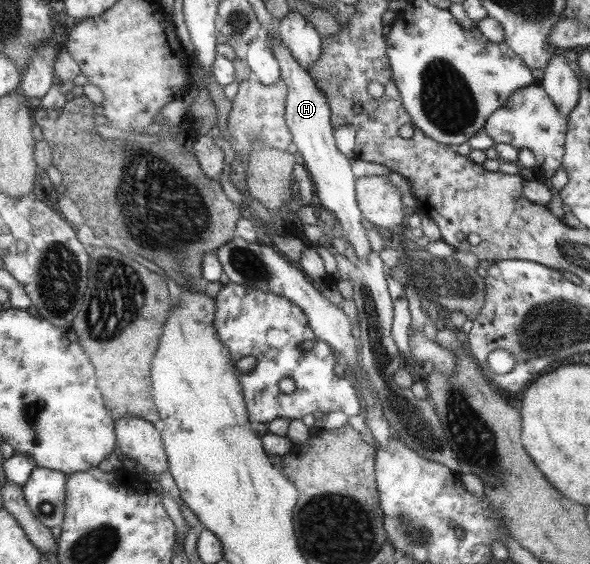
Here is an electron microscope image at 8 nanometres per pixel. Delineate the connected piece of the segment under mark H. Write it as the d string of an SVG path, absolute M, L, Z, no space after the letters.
M264 36L268 45L270 45L270 49L272 49L272 53L274 53L274 57L278 59L281 79L289 86L285 119L290 133L294 136L294 145L298 148L297 155L306 166L306 170L308 170L308 174L314 182L320 203L336 215L338 223L340 222L340 225L342 225L342 235L352 244L358 259L366 260L368 254L372 252L372 247L368 239L367 229L362 226L364 214L357 200L357 177L352 172L350 158L337 149L335 129L333 122L330 121L331 111L328 98L324 96L322 89L318 88L314 78L310 76L309 70L298 64L298 60L292 56L290 48L282 42L280 36L278 38Z

